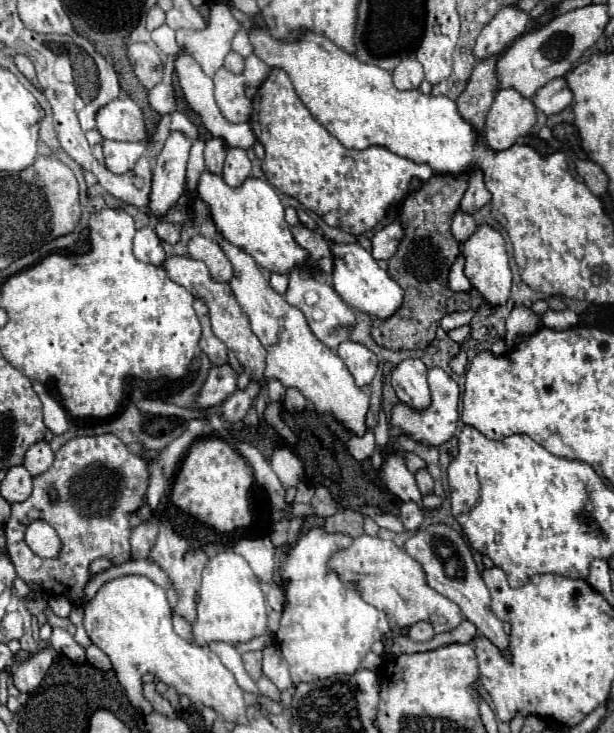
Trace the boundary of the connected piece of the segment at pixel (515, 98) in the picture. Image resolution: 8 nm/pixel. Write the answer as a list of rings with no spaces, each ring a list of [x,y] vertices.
[[[499,90],[485,122],[485,144],[495,150],[507,150],[521,136],[527,136],[535,124],[535,106],[515,90]]]

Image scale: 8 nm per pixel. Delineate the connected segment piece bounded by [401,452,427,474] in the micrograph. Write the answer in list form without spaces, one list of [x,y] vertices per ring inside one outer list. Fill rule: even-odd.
[[[401,452],[405,456],[405,462],[407,462],[407,468],[415,474],[417,470],[423,470],[427,468],[427,462],[423,458],[419,458],[417,454],[411,454],[411,452]]]

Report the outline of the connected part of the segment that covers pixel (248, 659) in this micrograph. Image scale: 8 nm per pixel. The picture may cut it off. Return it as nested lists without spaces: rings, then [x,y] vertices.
[[[245,652],[243,654],[243,664],[245,664],[245,670],[247,674],[253,678],[253,680],[259,680],[261,678],[261,652]]]

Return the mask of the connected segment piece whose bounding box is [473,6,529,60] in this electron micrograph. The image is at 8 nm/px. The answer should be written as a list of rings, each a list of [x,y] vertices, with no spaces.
[[[513,6],[503,8],[501,12],[497,12],[497,16],[481,30],[475,48],[473,48],[473,56],[477,60],[485,60],[485,58],[493,58],[497,54],[501,54],[507,44],[511,44],[515,38],[519,38],[525,32],[529,16]]]

